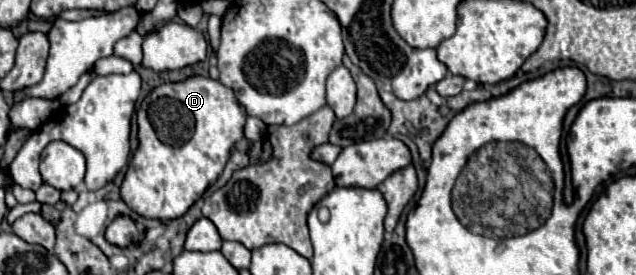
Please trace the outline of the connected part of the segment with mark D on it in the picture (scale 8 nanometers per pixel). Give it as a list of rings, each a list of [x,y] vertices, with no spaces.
[[[194,75],[180,83],[164,83],[156,87],[142,101],[136,115],[138,115],[140,145],[129,161],[126,179],[122,181],[120,189],[122,199],[130,209],[134,209],[138,215],[146,219],[160,219],[160,221],[178,219],[194,205],[196,199],[202,197],[208,185],[212,185],[222,173],[234,143],[244,137],[246,113],[226,85],[210,77]]]

